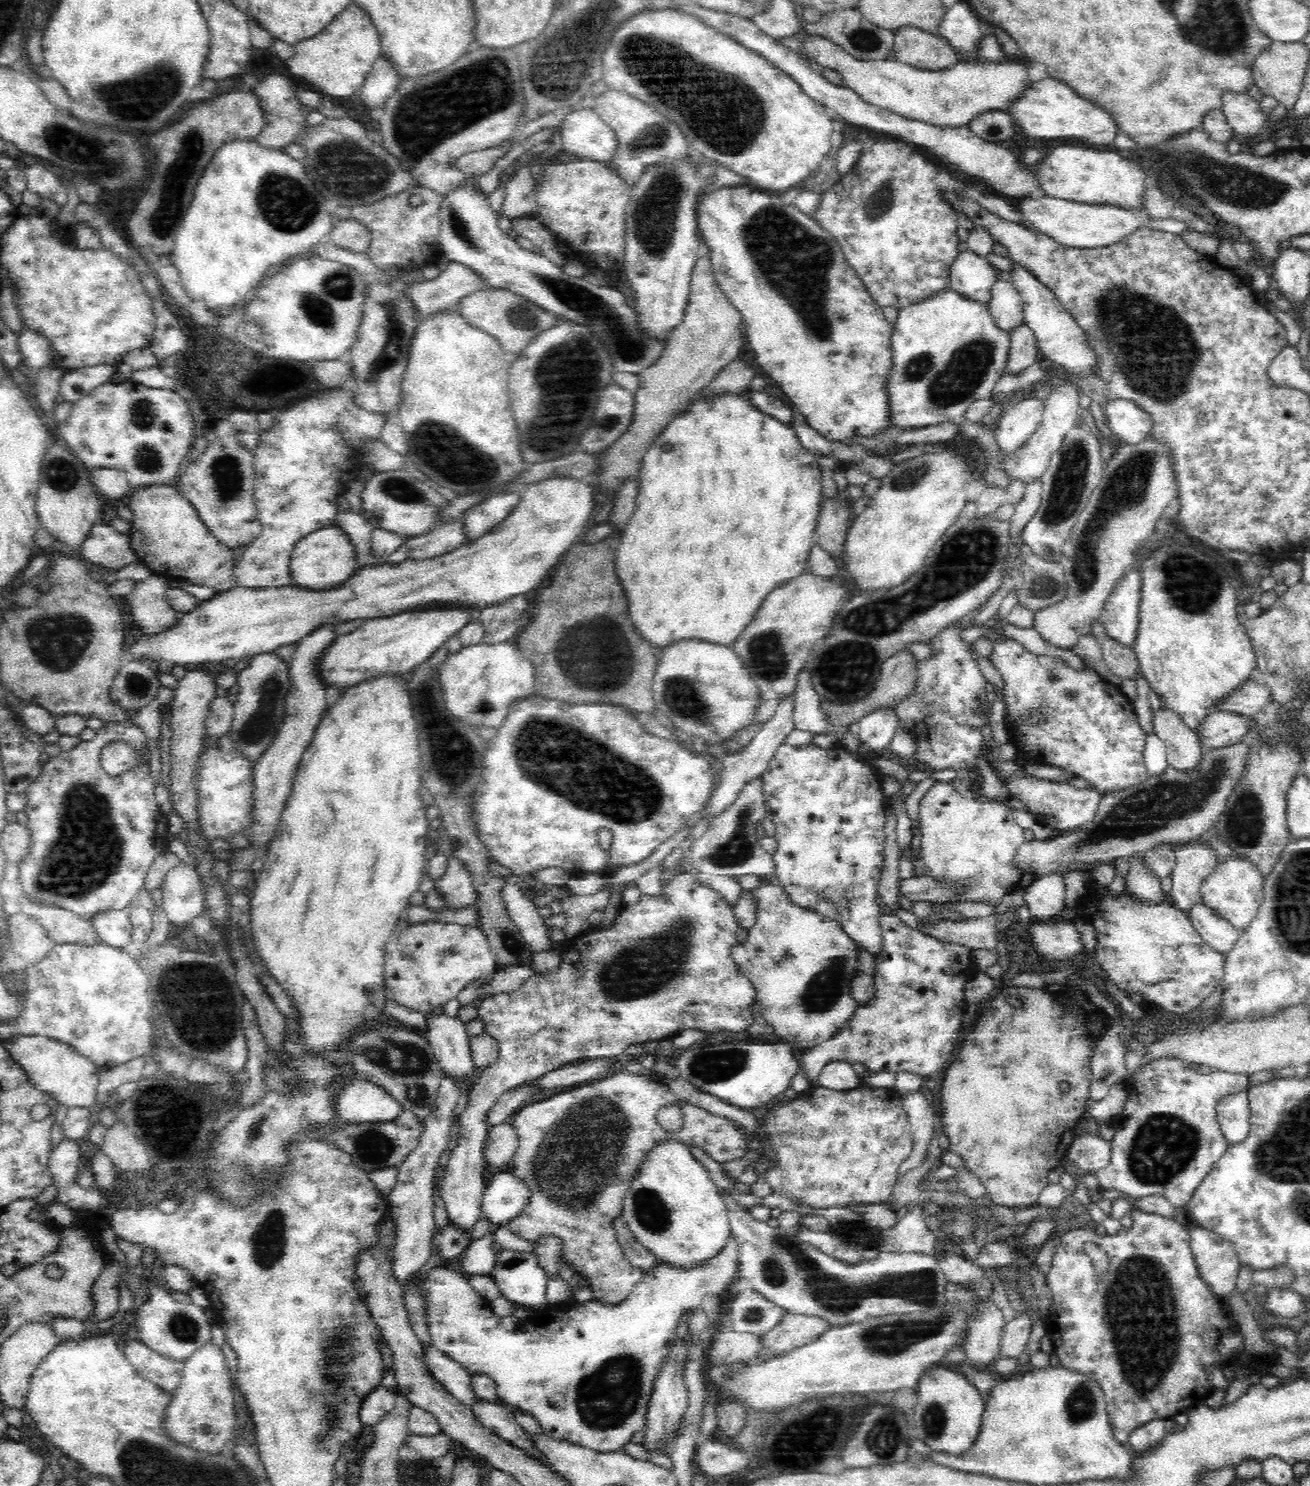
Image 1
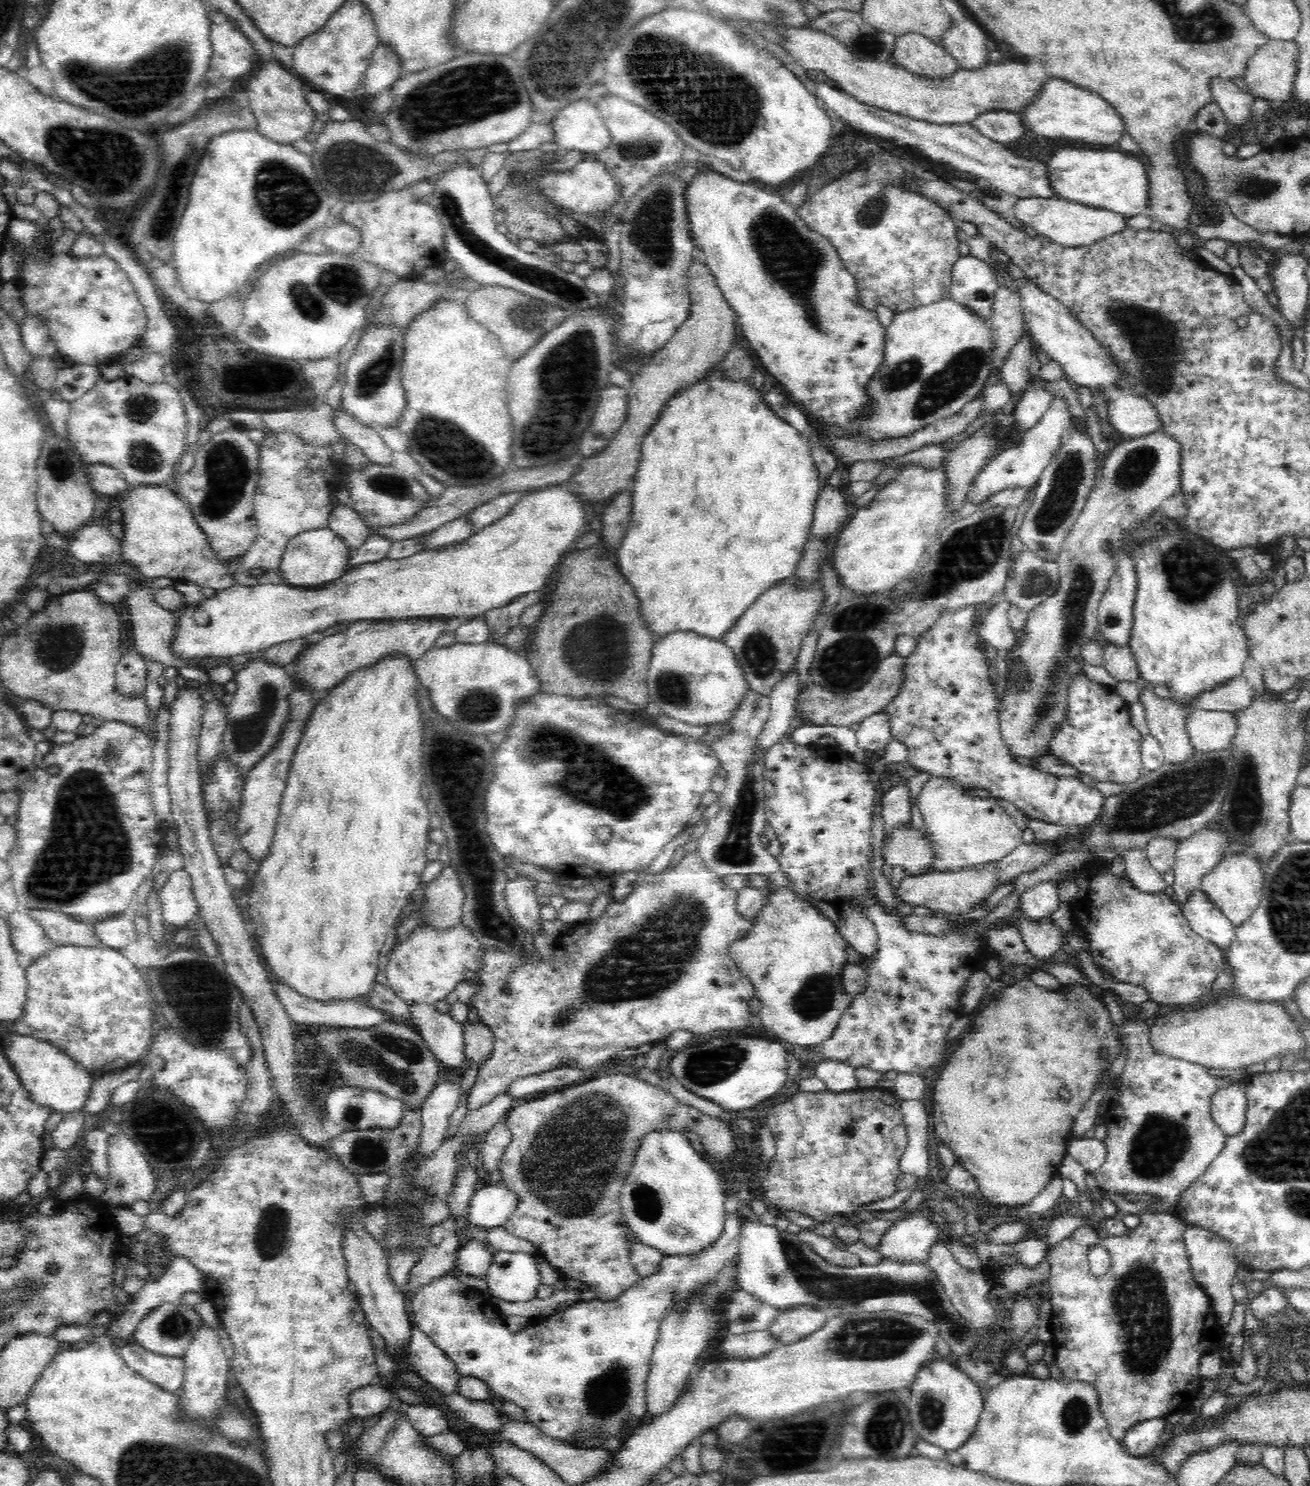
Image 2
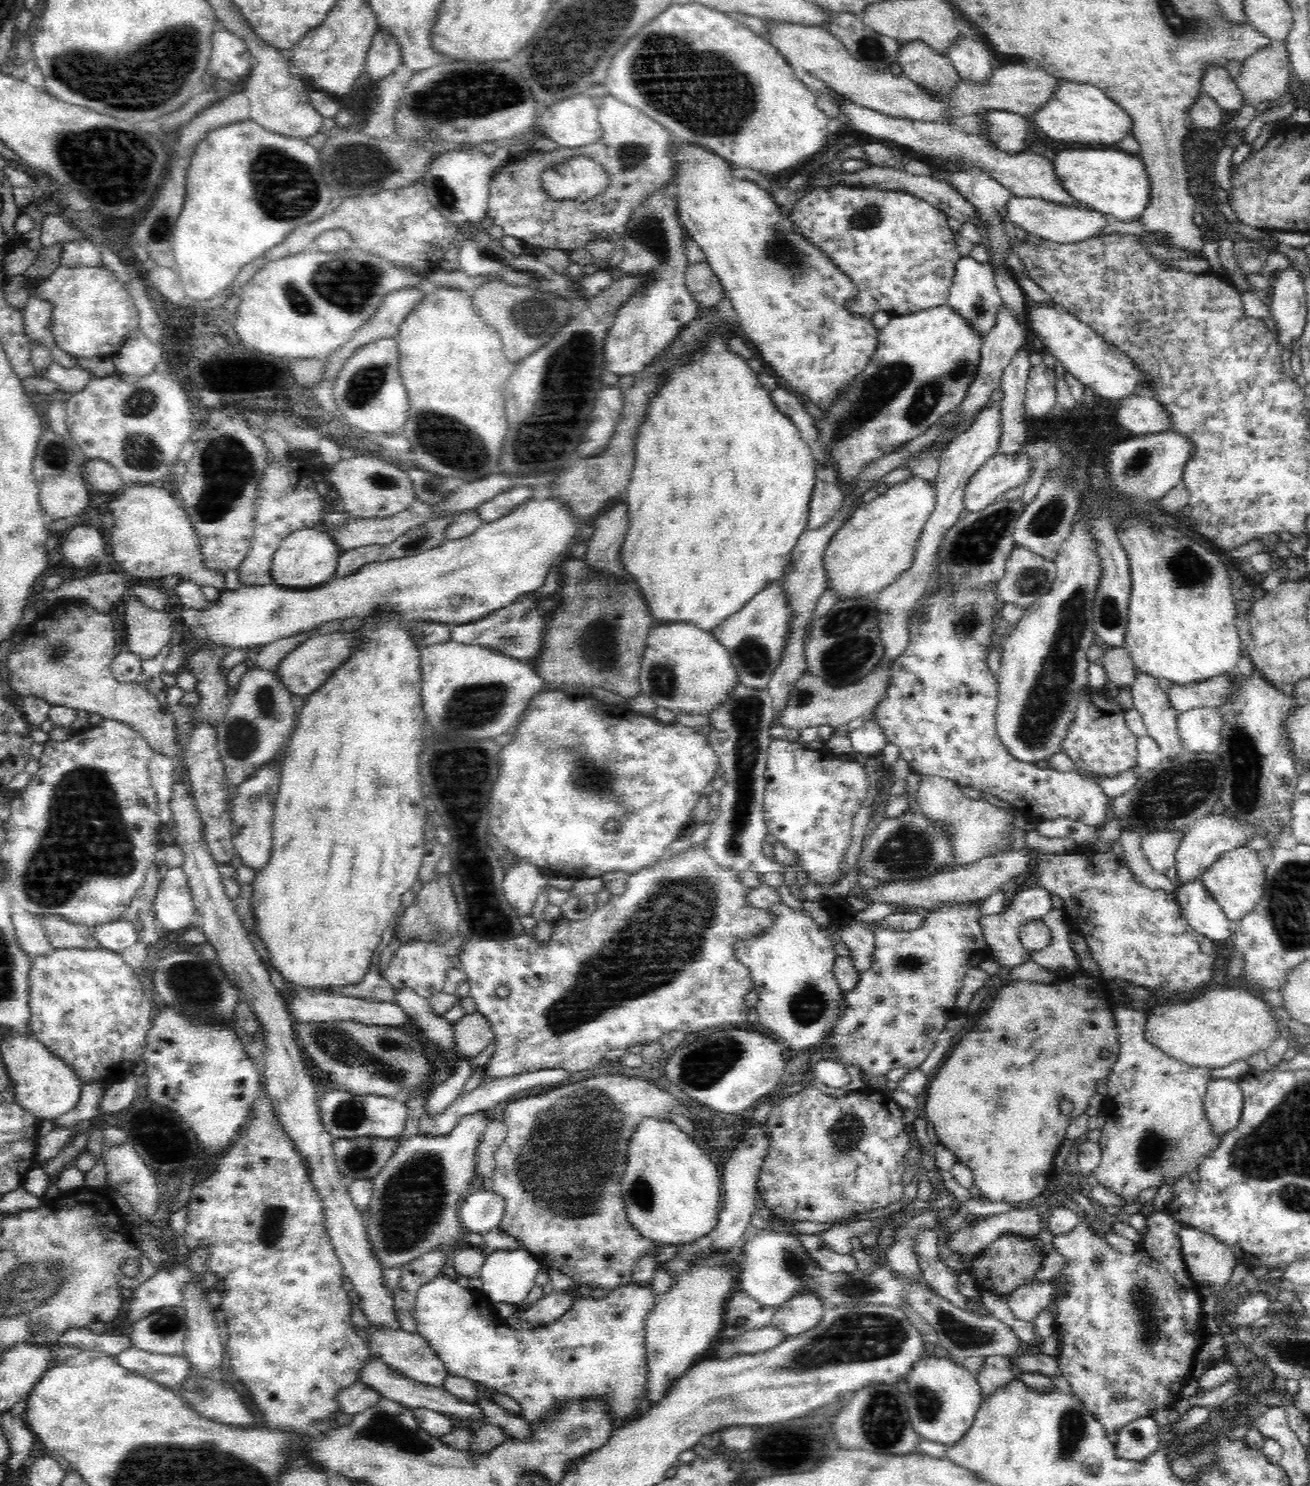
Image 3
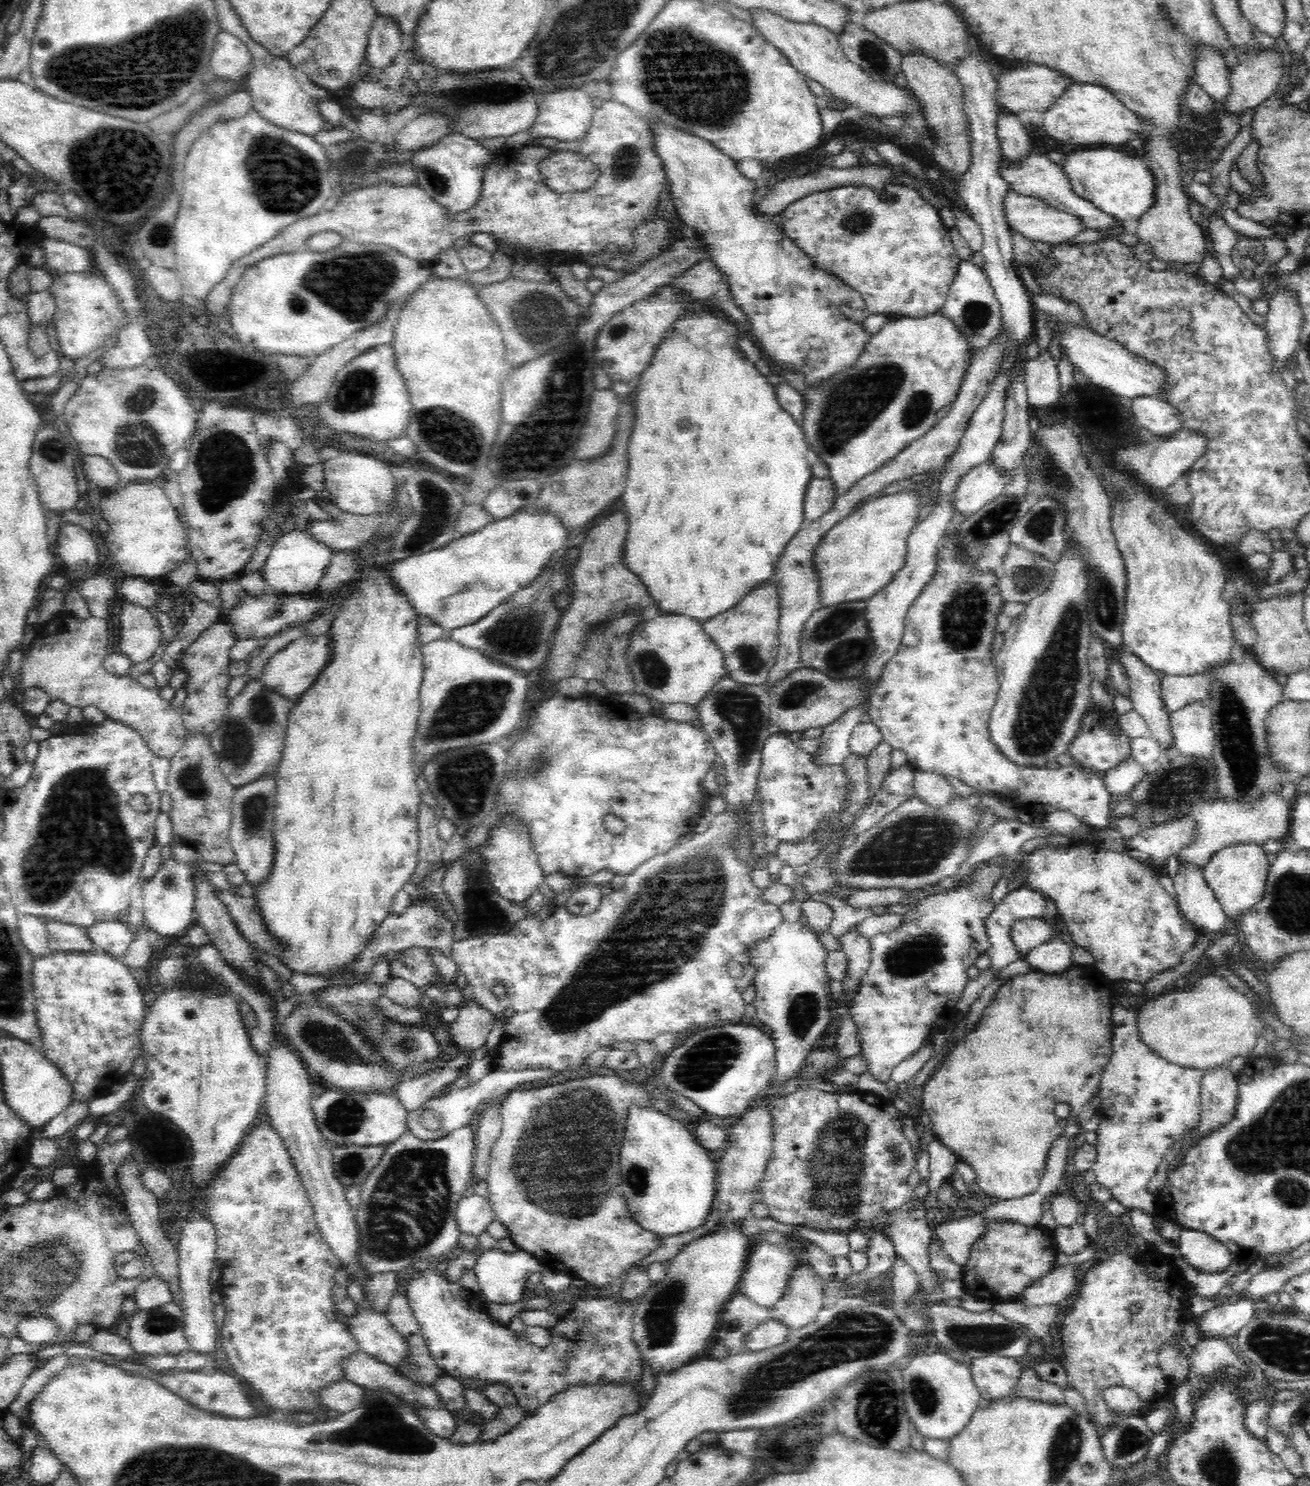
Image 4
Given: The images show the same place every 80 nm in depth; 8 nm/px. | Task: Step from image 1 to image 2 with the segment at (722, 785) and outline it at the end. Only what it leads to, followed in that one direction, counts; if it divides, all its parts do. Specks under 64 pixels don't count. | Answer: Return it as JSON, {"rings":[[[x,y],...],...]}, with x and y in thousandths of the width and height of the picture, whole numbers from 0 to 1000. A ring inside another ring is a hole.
{"rings":[[[607,450],[595,459],[592,459],[592,462],[589,463],[587,469],[589,471],[589,480],[582,492],[579,495],[578,503],[584,509],[588,503],[600,497],[600,493],[602,490],[605,490],[604,486],[606,483],[608,475],[608,468],[609,468],[609,453]]]}

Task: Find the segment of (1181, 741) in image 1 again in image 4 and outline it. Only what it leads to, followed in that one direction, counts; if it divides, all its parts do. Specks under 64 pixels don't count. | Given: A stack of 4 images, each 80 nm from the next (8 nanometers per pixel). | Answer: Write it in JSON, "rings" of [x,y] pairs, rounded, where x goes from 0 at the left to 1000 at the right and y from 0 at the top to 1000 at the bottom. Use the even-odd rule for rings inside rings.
{"rings":[[[857,435],[852,436],[853,443],[863,456],[862,470],[865,477],[873,482],[879,495],[886,502],[888,507],[895,503],[896,495],[893,491],[893,480],[889,476],[885,466],[885,456],[881,451],[861,439]]]}

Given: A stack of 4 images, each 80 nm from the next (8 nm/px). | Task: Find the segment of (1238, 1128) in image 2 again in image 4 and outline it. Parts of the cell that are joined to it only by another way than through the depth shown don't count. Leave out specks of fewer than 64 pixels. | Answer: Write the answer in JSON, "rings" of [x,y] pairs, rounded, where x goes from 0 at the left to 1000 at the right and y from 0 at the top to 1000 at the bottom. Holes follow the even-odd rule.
{"rings":[[[937,716],[921,719],[917,729],[916,765],[936,758],[944,748],[945,727]]]}

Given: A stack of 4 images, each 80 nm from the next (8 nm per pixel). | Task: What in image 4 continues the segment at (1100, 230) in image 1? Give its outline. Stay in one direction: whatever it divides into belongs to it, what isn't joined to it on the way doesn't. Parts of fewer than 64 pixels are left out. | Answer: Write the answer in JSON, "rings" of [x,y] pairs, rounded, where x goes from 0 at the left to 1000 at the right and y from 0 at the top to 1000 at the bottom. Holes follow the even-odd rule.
{"rings":[[[773,128],[766,133],[766,143],[768,143],[768,147],[769,147],[773,156],[779,156],[787,163],[793,162],[800,163],[802,165],[813,164],[830,154],[824,146],[802,139],[795,134],[782,132]]]}

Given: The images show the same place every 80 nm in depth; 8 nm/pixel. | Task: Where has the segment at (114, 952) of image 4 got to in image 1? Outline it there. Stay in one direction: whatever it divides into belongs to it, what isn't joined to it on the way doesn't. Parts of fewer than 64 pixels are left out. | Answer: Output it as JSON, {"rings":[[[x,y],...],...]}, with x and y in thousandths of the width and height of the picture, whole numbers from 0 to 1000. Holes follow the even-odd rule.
{"rings":[[[99,612],[73,614],[70,622],[77,635],[91,639],[101,638],[102,622],[99,620]]]}

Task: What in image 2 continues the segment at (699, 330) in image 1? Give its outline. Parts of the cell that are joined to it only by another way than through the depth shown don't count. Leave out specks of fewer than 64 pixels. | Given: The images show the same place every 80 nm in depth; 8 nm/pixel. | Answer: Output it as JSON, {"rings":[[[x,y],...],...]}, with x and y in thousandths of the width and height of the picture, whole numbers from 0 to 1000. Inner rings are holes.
{"rings":[[[530,176],[527,180],[525,186],[526,199],[527,201],[525,214],[521,219],[518,220],[516,225],[508,231],[508,233],[499,237],[495,244],[490,246],[489,250],[483,254],[481,261],[478,260],[479,279],[476,288],[457,306],[447,308],[441,319],[438,319],[438,322],[433,325],[435,330],[444,334],[444,337],[446,337],[447,341],[449,341],[449,338],[464,336],[464,335],[467,335],[476,329],[479,329],[482,327],[483,321],[487,317],[491,304],[490,296],[495,294],[497,289],[504,283],[505,277],[508,276],[509,271],[514,267],[518,266],[518,264],[524,260],[528,260],[533,257],[536,257],[539,254],[540,249],[547,248],[554,241],[554,238],[559,236],[559,233],[562,231],[562,218],[560,217],[562,211],[553,201],[550,193],[547,192],[547,188],[540,177]]]}

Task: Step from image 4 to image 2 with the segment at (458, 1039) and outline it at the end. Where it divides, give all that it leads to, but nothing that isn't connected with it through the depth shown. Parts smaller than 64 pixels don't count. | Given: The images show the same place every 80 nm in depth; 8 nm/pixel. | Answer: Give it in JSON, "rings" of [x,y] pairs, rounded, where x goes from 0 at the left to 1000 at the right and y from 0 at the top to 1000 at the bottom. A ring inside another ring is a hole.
{"rings":[[[367,687],[353,689],[354,709],[358,715],[368,716],[373,714],[377,707],[378,696]]]}

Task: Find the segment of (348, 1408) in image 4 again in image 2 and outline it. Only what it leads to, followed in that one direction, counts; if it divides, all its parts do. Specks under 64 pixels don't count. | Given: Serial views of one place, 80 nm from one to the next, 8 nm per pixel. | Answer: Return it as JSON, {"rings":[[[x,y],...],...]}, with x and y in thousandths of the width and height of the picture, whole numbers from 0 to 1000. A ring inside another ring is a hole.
{"rings":[[[282,932],[272,935],[268,939],[267,946],[269,954],[275,956],[282,956],[283,954],[293,951],[297,946],[302,945],[300,939],[292,933]]]}

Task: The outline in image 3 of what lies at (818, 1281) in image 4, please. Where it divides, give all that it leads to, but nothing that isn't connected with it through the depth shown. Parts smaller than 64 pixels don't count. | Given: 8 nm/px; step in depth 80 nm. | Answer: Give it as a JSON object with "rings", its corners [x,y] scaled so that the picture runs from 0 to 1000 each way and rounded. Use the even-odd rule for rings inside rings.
{"rings":[[[611,868],[611,871],[592,880],[589,892],[595,894],[600,900],[612,898],[621,894],[629,886],[627,877],[618,868]]]}

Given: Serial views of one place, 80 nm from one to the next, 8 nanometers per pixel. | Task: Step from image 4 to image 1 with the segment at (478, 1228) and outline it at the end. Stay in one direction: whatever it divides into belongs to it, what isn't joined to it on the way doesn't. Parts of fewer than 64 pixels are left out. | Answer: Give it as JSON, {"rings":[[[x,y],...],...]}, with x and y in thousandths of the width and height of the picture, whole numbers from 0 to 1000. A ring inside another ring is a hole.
{"rings":[[[391,788],[379,789],[368,803],[366,820],[371,819],[374,823],[387,824],[398,816],[405,809],[406,801]]]}

